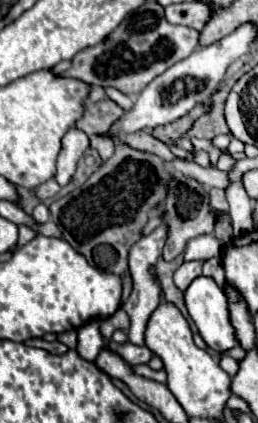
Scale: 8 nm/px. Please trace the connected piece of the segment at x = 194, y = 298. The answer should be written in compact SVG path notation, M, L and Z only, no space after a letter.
M194 278L184 290L184 302L208 348L224 352L238 344L228 316L226 296L222 288L214 282L214 278Z

